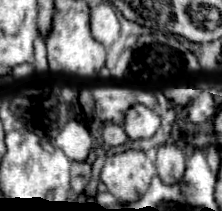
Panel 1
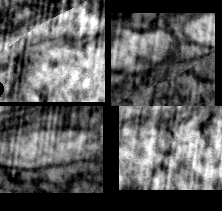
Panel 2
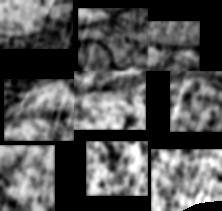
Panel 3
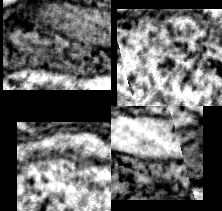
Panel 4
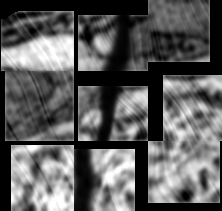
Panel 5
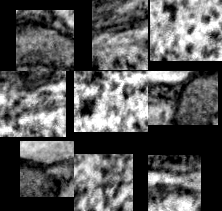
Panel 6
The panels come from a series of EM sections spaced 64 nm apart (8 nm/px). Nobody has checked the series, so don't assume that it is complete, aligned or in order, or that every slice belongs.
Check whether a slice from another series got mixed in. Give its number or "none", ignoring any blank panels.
1

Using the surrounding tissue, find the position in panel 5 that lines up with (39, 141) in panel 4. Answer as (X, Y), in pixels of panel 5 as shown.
(51, 134)

